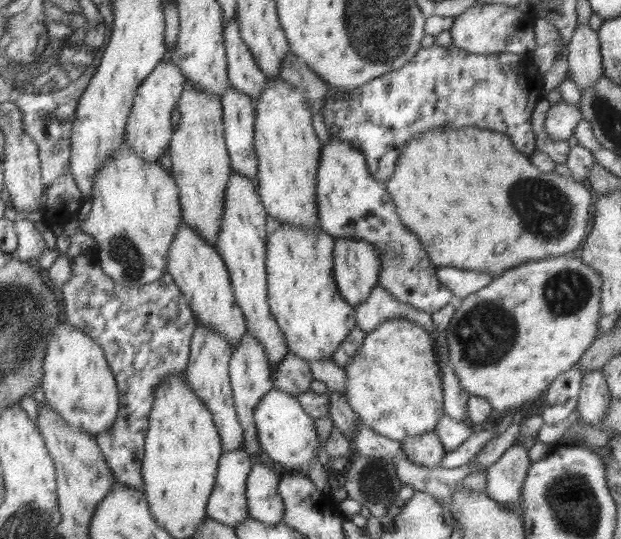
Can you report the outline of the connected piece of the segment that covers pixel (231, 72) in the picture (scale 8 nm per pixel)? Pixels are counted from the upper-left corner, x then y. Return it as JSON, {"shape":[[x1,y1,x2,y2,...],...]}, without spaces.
{"shape":[[231,16,231,20,224,27,223,36,229,84,235,87,235,90,247,94,253,101,257,100,265,88,267,78,240,37,237,16]]}

